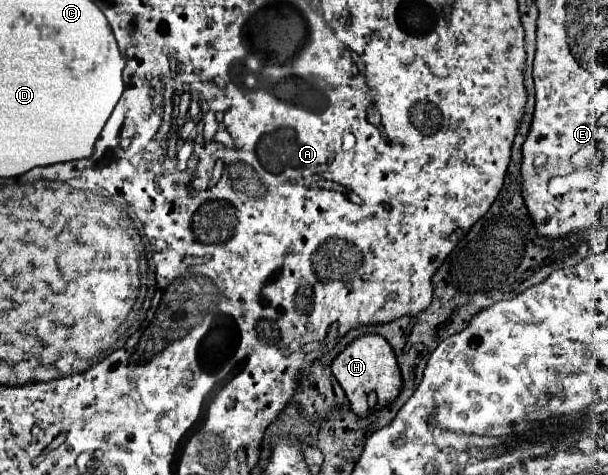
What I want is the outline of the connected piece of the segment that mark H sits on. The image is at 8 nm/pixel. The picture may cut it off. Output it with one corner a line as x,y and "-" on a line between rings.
365,333
357,337
335,357
335,361
331,363
331,369
335,379
341,383
343,391
347,393
351,409
361,417
367,415
371,409
379,409
391,403
399,395
401,375
399,375
397,359
391,345
381,335

